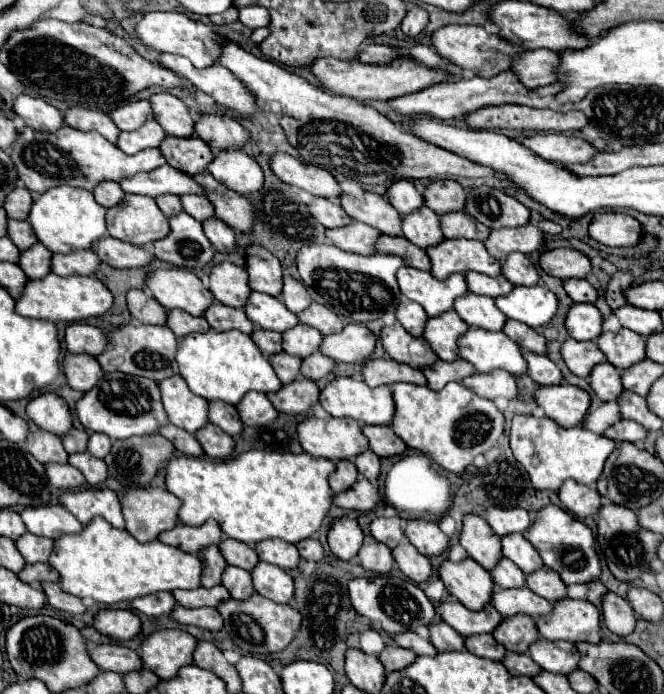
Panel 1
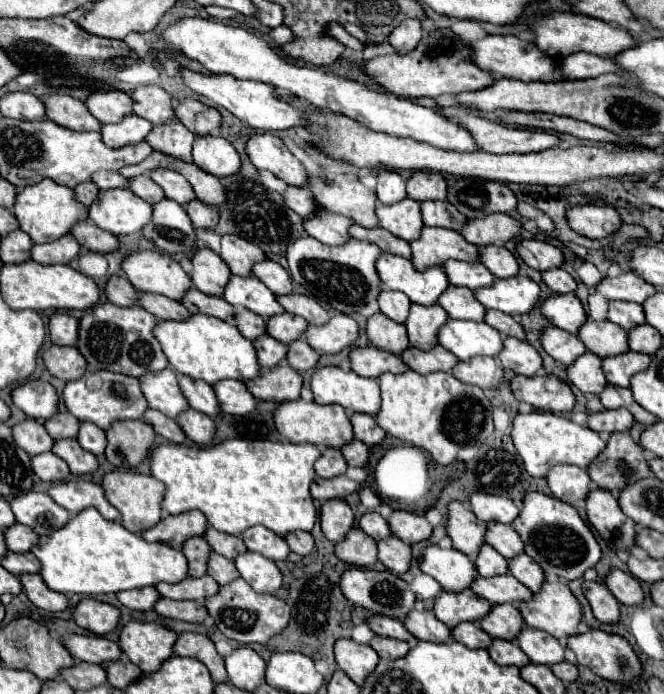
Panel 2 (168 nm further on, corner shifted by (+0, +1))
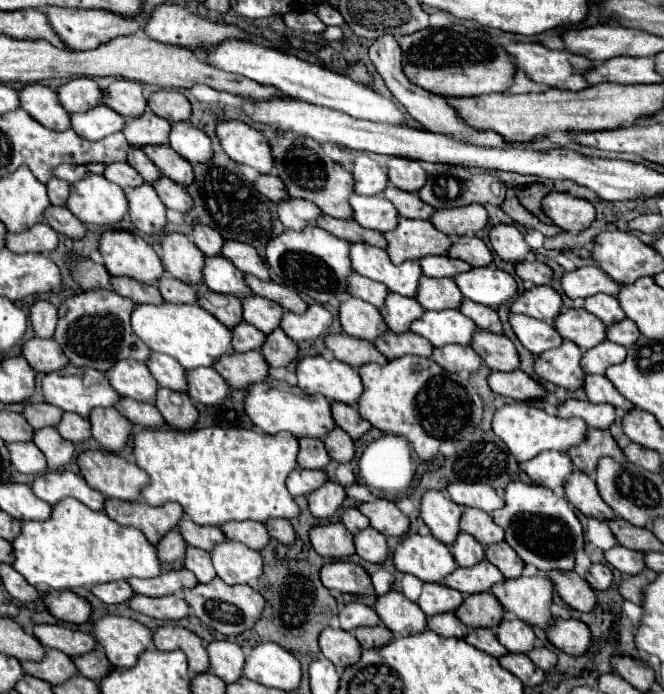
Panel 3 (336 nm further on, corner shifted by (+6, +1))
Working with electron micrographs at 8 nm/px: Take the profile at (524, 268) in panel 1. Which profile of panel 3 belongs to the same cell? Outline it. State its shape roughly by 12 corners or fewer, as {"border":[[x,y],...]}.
{"border":[[459,236],[449,248],[473,268],[493,264],[493,252],[477,236]]}

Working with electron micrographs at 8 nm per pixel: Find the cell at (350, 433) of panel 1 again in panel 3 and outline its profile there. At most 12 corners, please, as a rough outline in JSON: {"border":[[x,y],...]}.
{"border":[[261,382],[245,410],[267,434],[321,438],[335,428],[325,396]]}

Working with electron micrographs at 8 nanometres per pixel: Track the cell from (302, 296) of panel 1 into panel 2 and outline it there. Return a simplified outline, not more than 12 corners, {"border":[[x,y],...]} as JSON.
{"border":[[273,260],[251,272],[277,296],[293,292],[287,270]]}

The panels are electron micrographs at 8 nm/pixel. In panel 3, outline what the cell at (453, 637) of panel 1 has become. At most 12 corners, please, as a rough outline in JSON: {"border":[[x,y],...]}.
{"border":[[391,590],[375,612],[395,636],[427,630],[427,616],[415,602]]}

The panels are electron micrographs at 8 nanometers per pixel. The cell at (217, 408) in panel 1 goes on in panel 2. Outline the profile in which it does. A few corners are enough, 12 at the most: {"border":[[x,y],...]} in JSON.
{"border":[[179,376],[181,392],[191,408],[207,416],[219,412],[207,382]]}

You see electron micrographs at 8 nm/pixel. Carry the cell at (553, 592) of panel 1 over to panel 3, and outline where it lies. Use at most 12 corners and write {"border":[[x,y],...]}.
{"border":[[505,542],[487,546],[485,556],[505,578],[519,578],[525,562]]}

